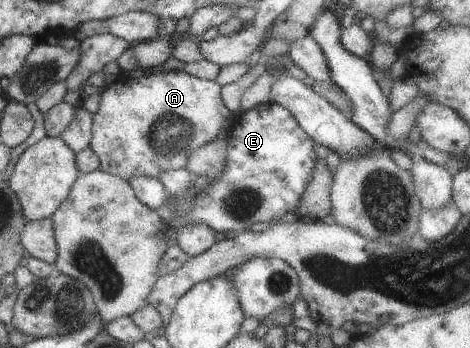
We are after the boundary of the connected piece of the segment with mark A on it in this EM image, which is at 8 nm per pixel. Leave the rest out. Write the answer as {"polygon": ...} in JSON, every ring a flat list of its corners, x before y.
{"polygon":[[169,70,164,72,156,71,155,73,148,73,146,75,141,73,130,75,122,74,115,78,113,81,108,83,106,88,104,88,99,94,100,100,98,109,92,115,91,137,88,148,94,152,98,159,98,169,102,172,108,173,109,175,120,177,125,181,128,181,135,176,156,179,161,172,182,169,191,153,193,153,197,148,204,146,207,142,213,141,216,138,216,134,220,132,220,129,225,126,225,123,228,120,230,120,228,117,230,112,226,106,224,106,219,95,220,87,221,86,218,85,216,81,194,78,180,70]]}

